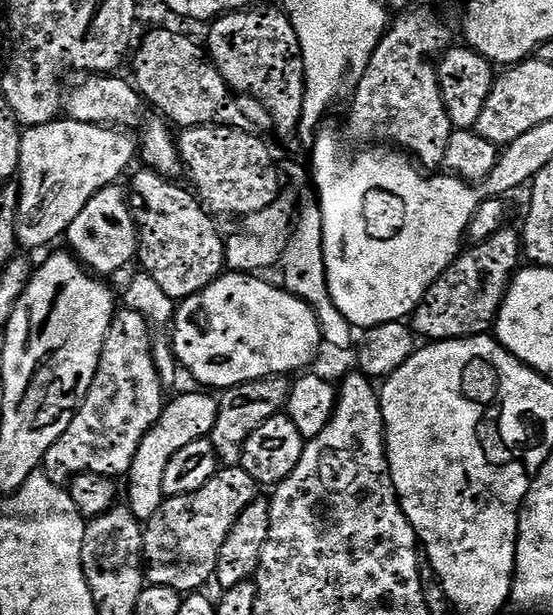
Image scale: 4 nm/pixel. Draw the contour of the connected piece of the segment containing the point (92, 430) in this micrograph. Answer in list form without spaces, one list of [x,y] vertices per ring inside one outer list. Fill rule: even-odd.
[[[128,307],[116,311],[109,334],[103,343],[93,386],[89,386],[89,394],[84,398],[82,406],[74,412],[75,417],[73,422],[69,422],[69,430],[65,430],[65,434],[61,434],[61,438],[57,438],[53,446],[49,446],[43,459],[42,471],[47,473],[54,484],[63,486],[75,476],[87,473],[108,478],[123,478],[131,471],[139,443],[161,418],[165,403],[165,391],[151,353],[152,335],[148,320],[140,313]]]

